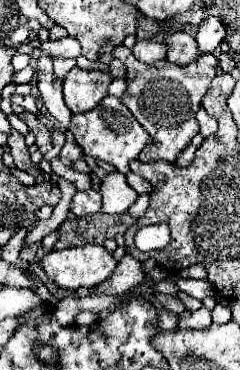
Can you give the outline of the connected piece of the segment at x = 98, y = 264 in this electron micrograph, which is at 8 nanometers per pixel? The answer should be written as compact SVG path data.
M82 245L76 249L50 251L40 259L50 281L64 289L96 287L110 279L118 261L104 245Z

